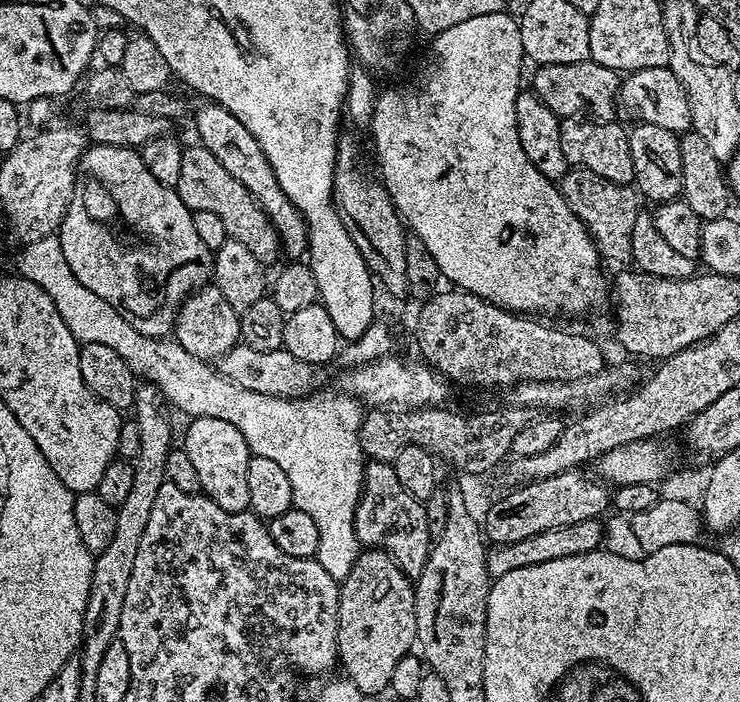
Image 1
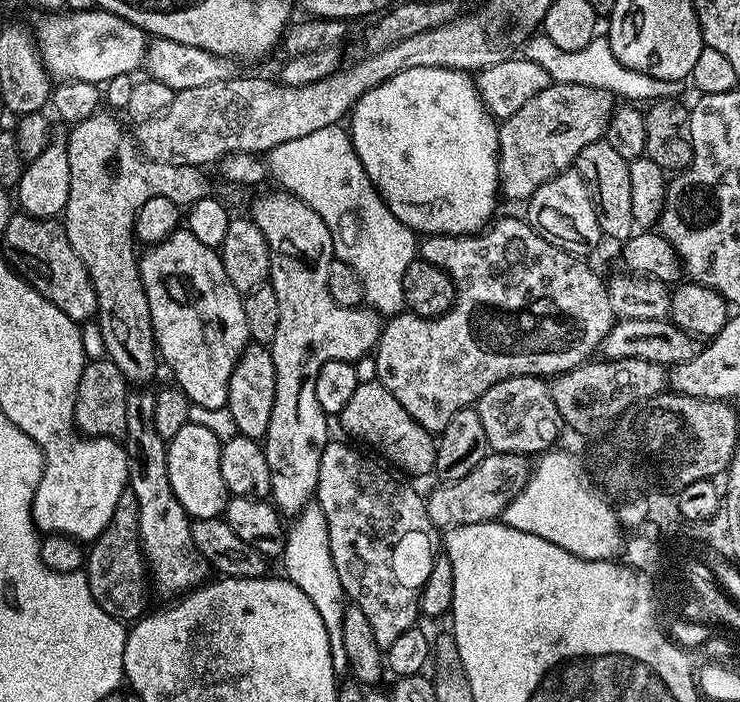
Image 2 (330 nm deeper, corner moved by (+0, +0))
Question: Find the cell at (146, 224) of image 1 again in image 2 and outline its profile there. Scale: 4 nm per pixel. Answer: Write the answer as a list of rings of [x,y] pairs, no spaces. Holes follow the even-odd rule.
[[[177,230],[171,236],[160,241],[158,244],[145,247],[144,253],[139,253],[138,267],[140,270],[140,280],[144,284],[144,293],[148,299],[150,306],[150,318],[152,319],[152,329],[156,335],[156,347],[159,355],[168,363],[168,368],[172,371],[172,376],[178,387],[185,393],[192,404],[197,404],[203,408],[223,408],[228,402],[228,383],[232,377],[232,372],[236,368],[236,362],[244,353],[245,348],[250,343],[248,335],[248,327],[246,326],[246,312],[244,310],[244,296],[230,282],[230,278],[226,278],[226,270],[220,261],[220,253],[215,248],[207,248],[202,246],[202,242],[198,242],[198,238],[194,238],[194,234],[190,234],[186,230]]]

